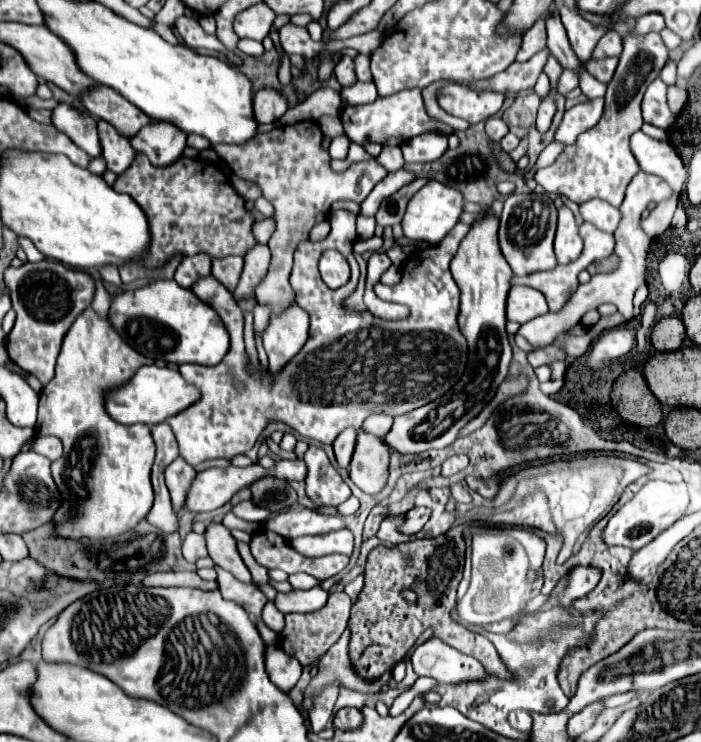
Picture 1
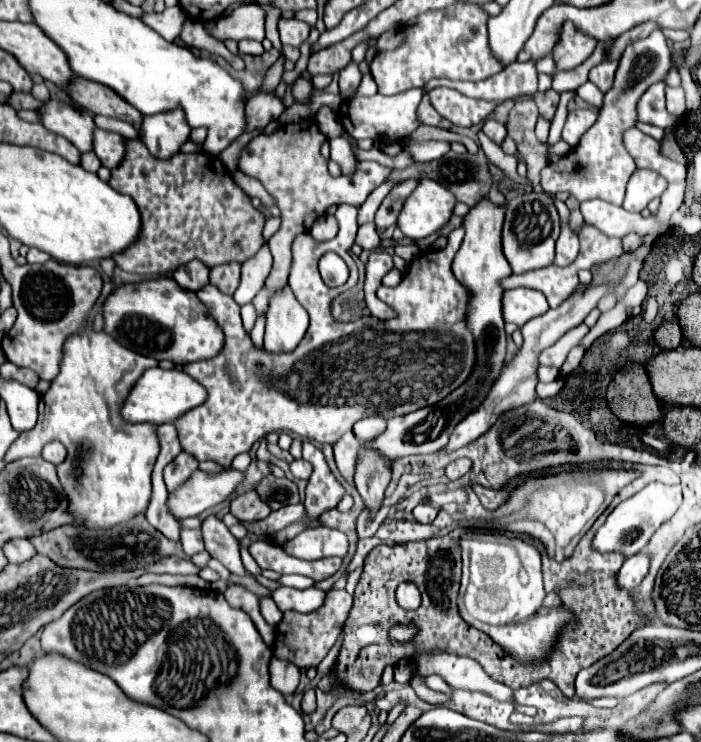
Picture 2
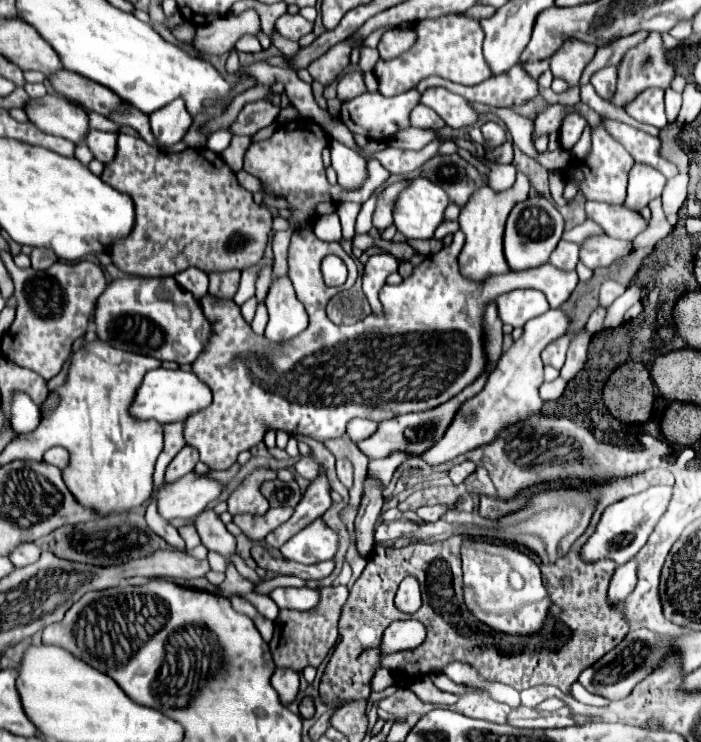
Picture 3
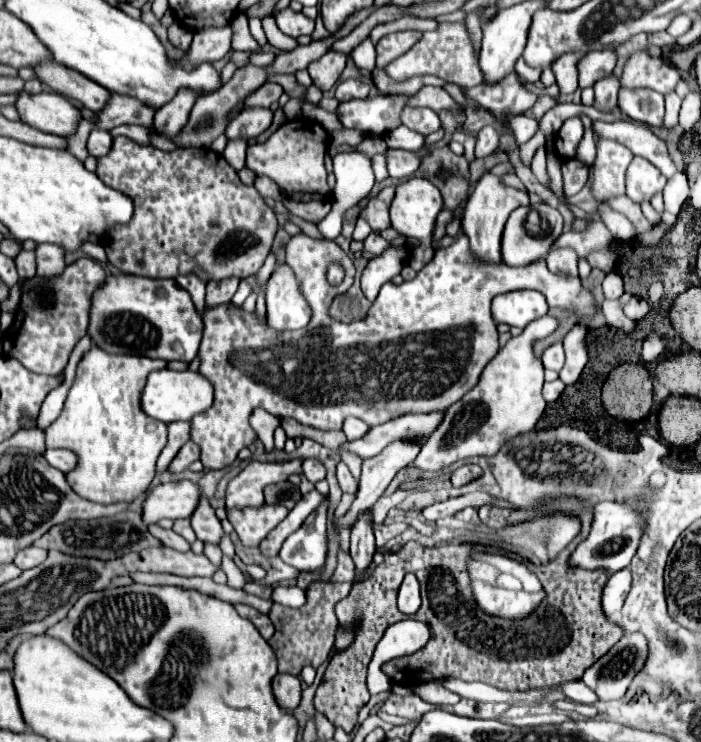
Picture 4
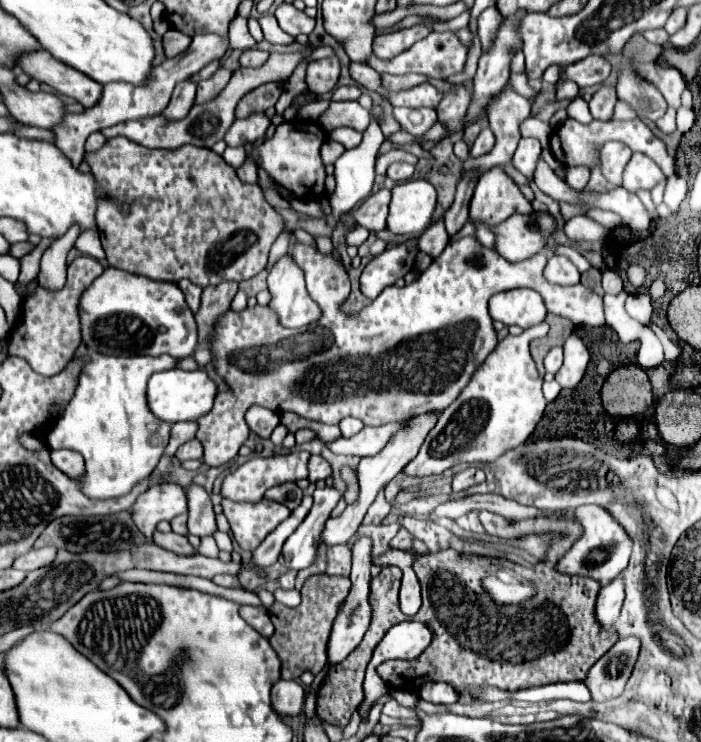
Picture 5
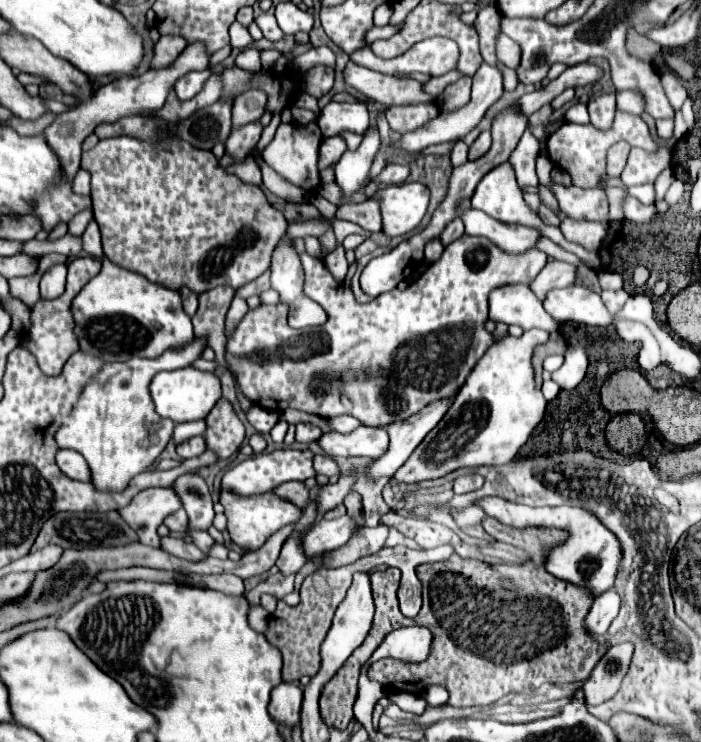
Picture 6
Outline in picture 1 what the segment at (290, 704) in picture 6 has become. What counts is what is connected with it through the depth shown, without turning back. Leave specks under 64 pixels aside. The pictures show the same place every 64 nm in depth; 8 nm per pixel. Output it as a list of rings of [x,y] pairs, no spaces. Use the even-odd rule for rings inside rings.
[[[272,644],[266,648],[266,672],[274,686],[278,686],[282,692],[290,692],[302,674],[302,666],[296,664],[292,656],[284,656],[284,652]]]

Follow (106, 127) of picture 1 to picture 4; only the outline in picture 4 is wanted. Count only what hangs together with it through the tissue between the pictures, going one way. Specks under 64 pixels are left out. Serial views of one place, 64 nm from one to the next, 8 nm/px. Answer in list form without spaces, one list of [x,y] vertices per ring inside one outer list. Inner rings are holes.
[[[92,130],[90,138],[88,138],[88,152],[92,156],[104,156],[104,152],[108,152],[108,148],[112,146],[112,136],[108,136],[106,130]]]

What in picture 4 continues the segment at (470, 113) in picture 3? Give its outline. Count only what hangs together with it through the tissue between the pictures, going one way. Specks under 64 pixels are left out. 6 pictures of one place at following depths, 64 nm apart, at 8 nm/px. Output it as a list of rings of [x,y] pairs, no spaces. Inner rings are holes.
[[[424,86],[420,88],[416,94],[412,94],[406,102],[408,106],[426,106],[432,108],[434,112],[440,110],[458,110],[458,102],[452,100],[452,96],[448,96],[448,92],[444,88],[438,86]]]

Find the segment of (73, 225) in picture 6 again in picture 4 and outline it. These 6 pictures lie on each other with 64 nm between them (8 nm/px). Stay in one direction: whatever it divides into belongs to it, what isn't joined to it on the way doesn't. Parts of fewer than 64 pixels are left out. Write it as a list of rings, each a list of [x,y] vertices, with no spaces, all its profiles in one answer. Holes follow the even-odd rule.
[[[38,244],[36,262],[40,278],[56,278],[66,268],[64,250],[58,248],[58,244]]]

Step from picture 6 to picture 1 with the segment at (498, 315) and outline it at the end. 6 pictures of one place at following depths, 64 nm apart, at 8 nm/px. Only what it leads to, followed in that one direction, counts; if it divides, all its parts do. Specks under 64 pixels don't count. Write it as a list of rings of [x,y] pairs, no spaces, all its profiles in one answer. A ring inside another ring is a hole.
[[[512,286],[506,300],[506,318],[510,322],[524,324],[540,314],[548,312],[546,298],[528,286]]]

